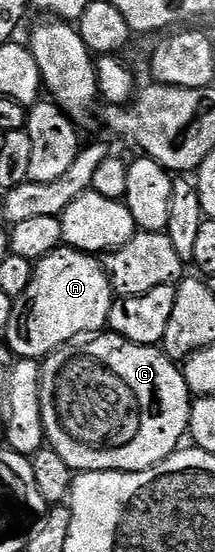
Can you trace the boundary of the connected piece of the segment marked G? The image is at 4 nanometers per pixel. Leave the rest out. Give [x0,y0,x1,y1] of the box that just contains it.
[40,330,193,474]

